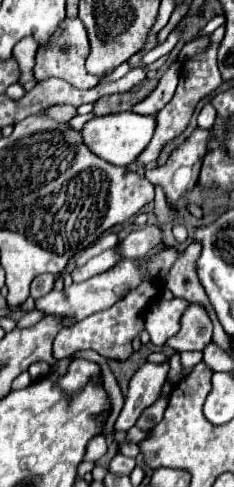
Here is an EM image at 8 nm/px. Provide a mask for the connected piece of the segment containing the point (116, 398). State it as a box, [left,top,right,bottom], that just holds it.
[74,350,124,436]

